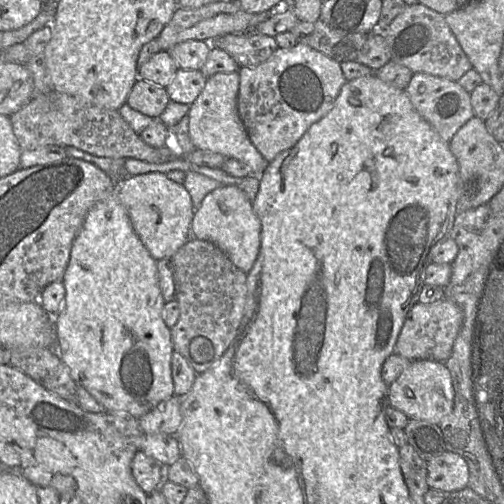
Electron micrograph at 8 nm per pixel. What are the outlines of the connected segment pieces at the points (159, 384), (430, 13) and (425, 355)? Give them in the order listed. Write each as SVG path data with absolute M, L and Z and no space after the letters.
M117 190L110 197L98 202L86 215L83 225L75 237L69 262L62 279L65 288L65 298L61 310L53 316L56 330L56 351L77 386L87 390L109 413L129 413L137 420L158 405L163 404L174 396L174 385L171 374L171 359L173 342L171 329L164 321L164 298L159 286L157 261L149 253L141 239L138 237L130 218L117 199Z
M418 3L405 5L404 10L384 31L391 59L410 69L413 74L426 73L433 76L458 81L472 68L472 64L462 49L444 15Z
M445 297L430 304L417 302L406 316L393 353L410 361L426 359L444 363L451 355L462 324L462 310L456 303Z

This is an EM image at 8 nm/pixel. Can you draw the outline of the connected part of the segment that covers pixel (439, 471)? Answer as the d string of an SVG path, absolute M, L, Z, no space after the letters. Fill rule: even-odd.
M445 451L427 461L427 484L430 489L454 492L468 486L469 470L458 454Z

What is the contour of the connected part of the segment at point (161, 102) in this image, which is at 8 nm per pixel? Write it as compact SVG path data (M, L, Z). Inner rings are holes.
M138 78L125 103L145 116L158 118L169 101L165 88Z

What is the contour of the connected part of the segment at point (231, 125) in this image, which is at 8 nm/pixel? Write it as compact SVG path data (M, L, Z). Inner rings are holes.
M238 71L216 73L207 78L197 99L189 106L188 133L198 150L207 150L235 159L250 168L251 176L260 176L268 163L250 141L237 110Z

